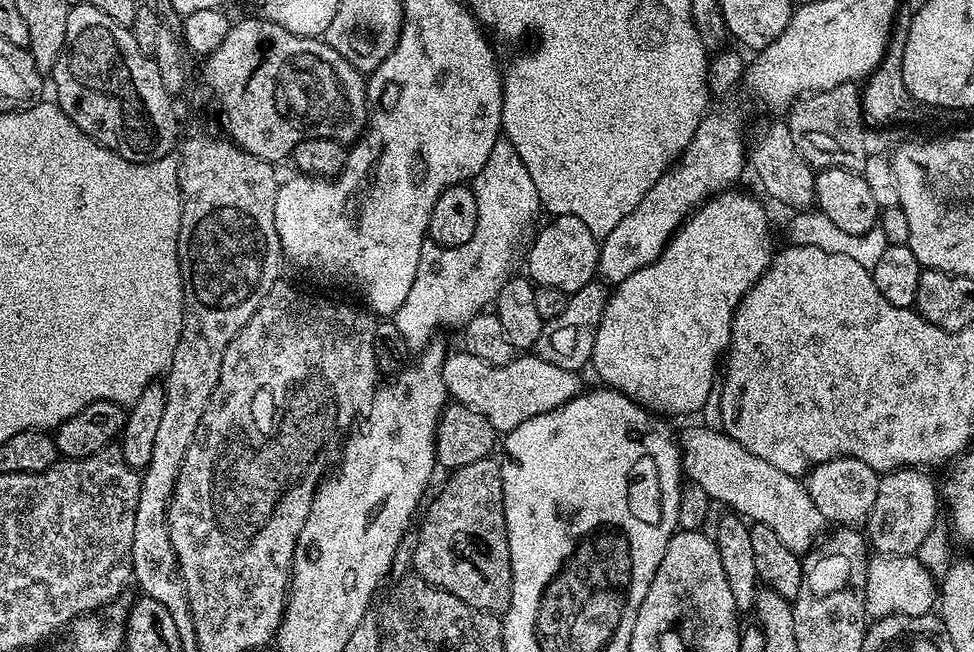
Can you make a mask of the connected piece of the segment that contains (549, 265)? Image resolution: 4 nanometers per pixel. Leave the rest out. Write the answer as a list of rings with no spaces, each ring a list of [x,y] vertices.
[[[552,216],[549,221],[532,240],[527,275],[533,285],[554,286],[569,294],[582,290],[582,286],[593,283],[600,267],[598,237],[590,234],[589,228],[573,216]]]

